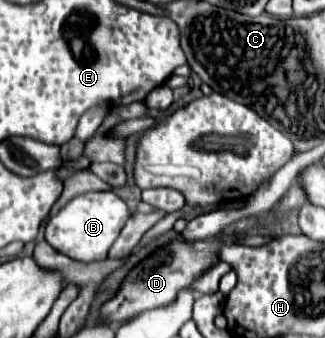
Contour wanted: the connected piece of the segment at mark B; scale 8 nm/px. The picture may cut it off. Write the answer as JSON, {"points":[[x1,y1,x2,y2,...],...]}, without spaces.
{"points":[[88,191,88,195,76,195,72,203,64,205,64,211,58,211,46,223,46,241,60,253,76,261,102,261,108,255,108,249,118,239,122,227,126,225,130,211,126,203,112,191]]}

